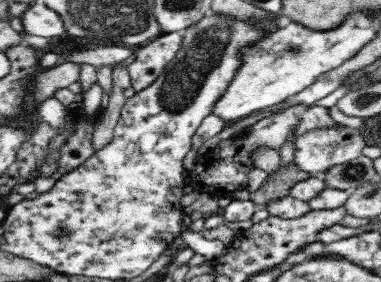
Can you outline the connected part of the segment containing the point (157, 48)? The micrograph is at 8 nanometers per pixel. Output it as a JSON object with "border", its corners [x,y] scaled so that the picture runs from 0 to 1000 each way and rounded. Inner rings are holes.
{"border":[[[478,110],[430,117],[357,181],[357,206],[336,234],[341,298],[357,323],[396,305],[417,273],[433,234],[475,177]]]}

